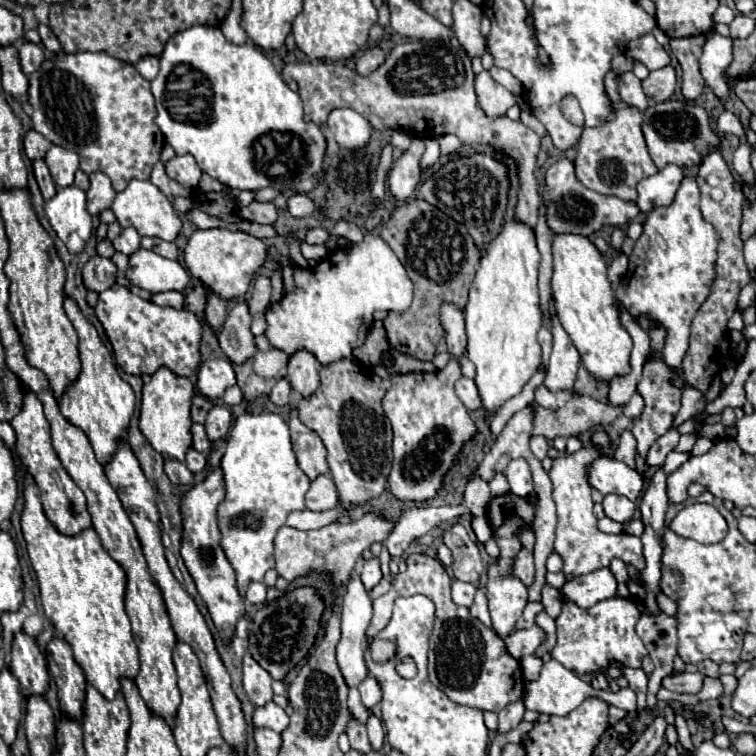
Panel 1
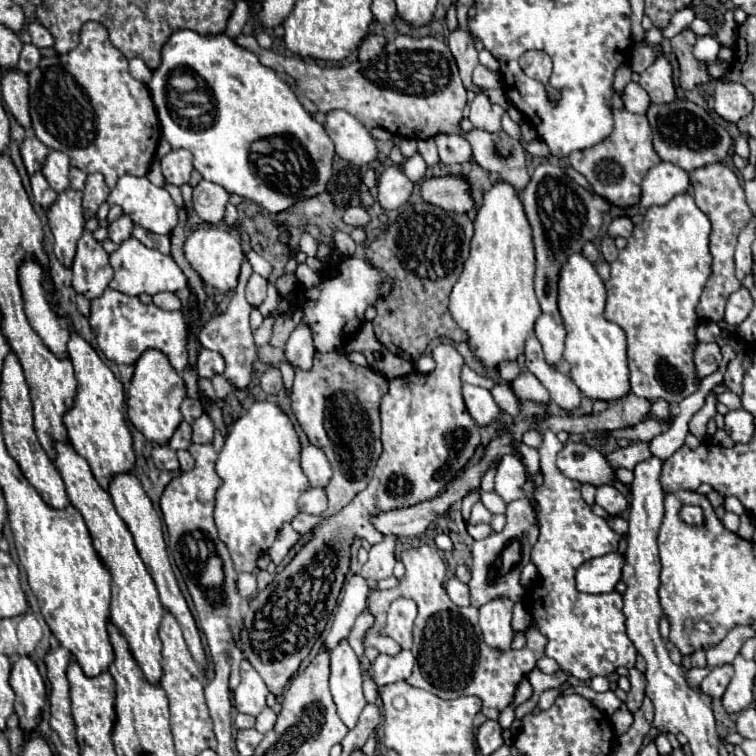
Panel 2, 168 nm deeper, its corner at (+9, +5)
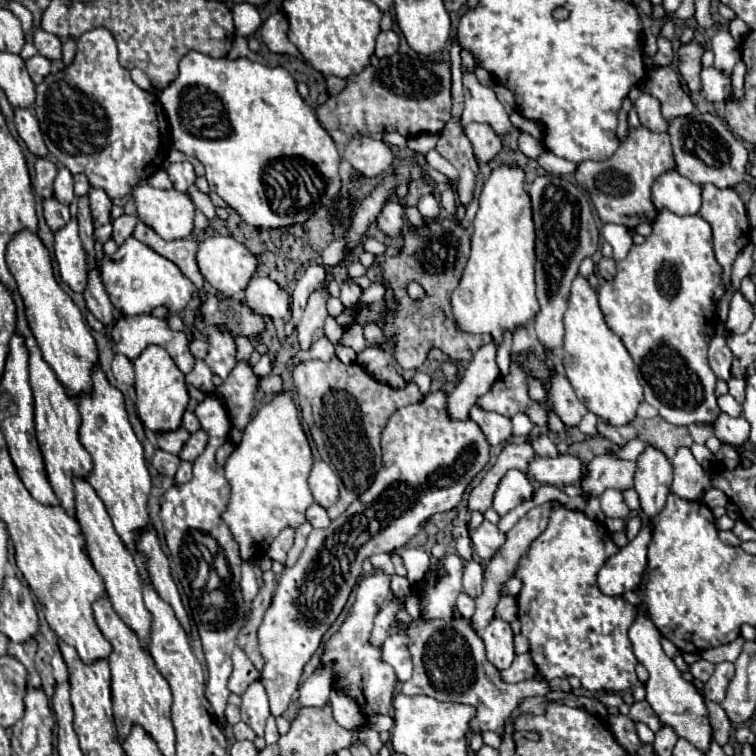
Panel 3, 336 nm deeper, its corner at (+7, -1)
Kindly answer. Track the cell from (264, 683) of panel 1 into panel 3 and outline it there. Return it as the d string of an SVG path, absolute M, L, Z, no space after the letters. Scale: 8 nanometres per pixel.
M255 681L247 687L241 703L241 721L245 721L257 737L263 737L265 731L265 721L269 717L269 703L267 703L267 693L261 681Z

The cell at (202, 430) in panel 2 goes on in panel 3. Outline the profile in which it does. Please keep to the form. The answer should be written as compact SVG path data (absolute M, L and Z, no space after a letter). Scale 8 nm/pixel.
M199 429L199 431L193 433L193 435L189 437L189 441L183 445L183 449L179 451L179 459L189 461L189 463L195 461L195 459L203 453L205 445L207 445L207 433L205 433L203 429Z

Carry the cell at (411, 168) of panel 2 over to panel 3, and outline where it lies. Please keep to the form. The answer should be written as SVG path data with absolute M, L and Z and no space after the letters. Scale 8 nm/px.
M433 195L421 197L417 209L421 211L421 215L423 215L425 219L437 219L439 213L441 213L441 207L439 207L439 203L437 203L437 199L435 199Z

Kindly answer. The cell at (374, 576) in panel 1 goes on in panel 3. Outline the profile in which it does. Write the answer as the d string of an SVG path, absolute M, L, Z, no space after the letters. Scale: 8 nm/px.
M317 667L299 687L297 707L325 707L329 701L329 691L333 683L333 673L329 667Z

